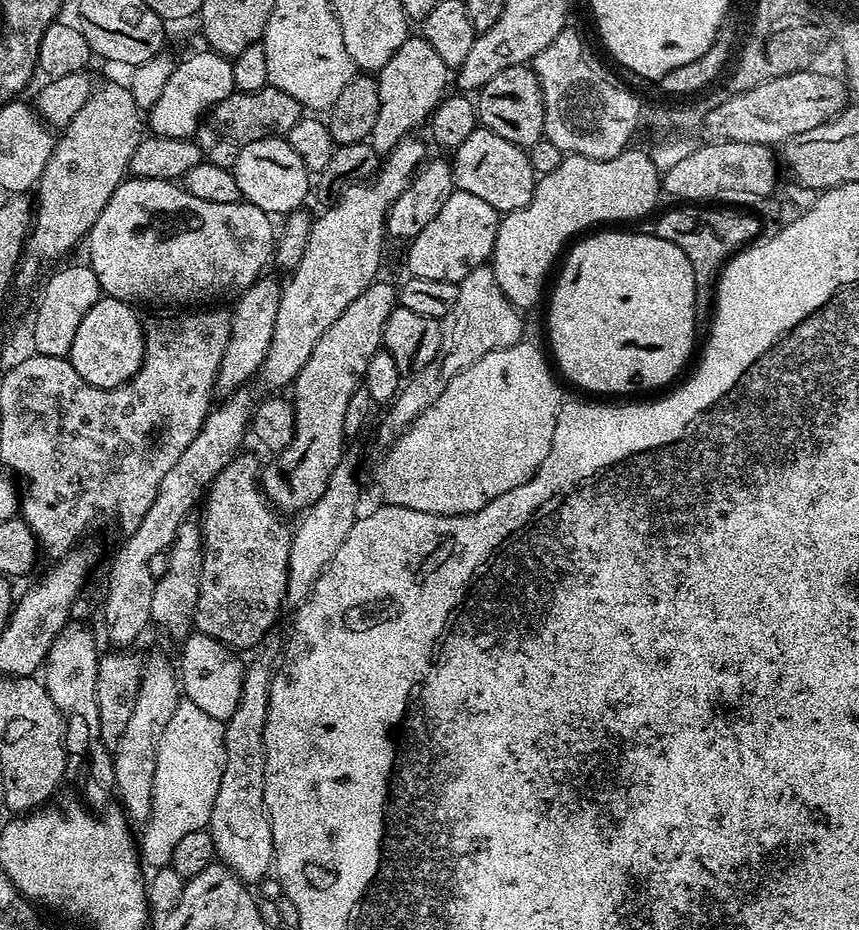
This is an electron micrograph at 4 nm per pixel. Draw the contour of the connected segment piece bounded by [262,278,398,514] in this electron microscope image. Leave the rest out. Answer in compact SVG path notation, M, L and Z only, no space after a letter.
M377 279L334 318L334 326L330 326L330 330L318 338L318 346L310 350L306 366L302 366L290 388L294 410L292 441L275 457L276 464L262 472L262 491L273 509L300 514L322 498L330 474L334 474L334 466L338 466L346 451L346 406L350 406L350 398L361 387L366 362L381 351L386 318L390 318L396 307L397 285Z

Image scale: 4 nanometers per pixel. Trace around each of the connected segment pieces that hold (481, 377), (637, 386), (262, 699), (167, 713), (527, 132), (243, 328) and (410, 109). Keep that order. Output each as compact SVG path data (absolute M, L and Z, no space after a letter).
M521 342L509 348L494 350L482 358L478 358L478 362L474 362L469 368L457 374L446 386L446 390L442 390L442 394L438 394L434 403L396 437L391 447L385 451L389 452L385 454L384 461L376 468L376 484L380 487L381 494L384 495L383 503L406 506L410 510L422 510L426 514L465 516L471 512L482 510L482 506L486 506L486 502L494 502L494 498L498 498L498 494L506 494L506 490L514 490L514 486L522 486L535 474L538 466L542 466L542 462L546 462L546 454L550 454L550 442L554 442L554 426L560 413L562 397L560 397L560 388L556 385L557 377L550 367L549 357L545 353L544 357L534 345L528 343Z
M600 230L577 239L567 249L559 265L560 273L559 268L555 273L547 297L551 359L558 372L560 367L561 377L564 375L570 383L588 392L648 392L651 388L667 389L673 383L671 380L684 367L689 367L688 359L696 344L698 325L694 266L690 266L690 258L675 240L667 240L651 231L608 231L612 230Z
M256 660L244 669L242 694L234 714L226 721L226 766L222 786L214 798L214 810L208 823L216 847L216 860L245 882L260 882L269 875L272 862L272 831L264 811L264 727L270 702L273 669Z
M156 652L152 657L144 660L144 673L142 682L138 686L138 698L134 702L134 714L130 714L130 722L126 726L126 731L122 734L122 742L112 752L112 761L114 762L114 789L115 795L120 795L118 801L129 821L144 822L152 814L152 787L154 786L154 766L156 765L156 751L158 742L162 738L162 730L166 730L166 722L174 718L174 710L179 706L182 699L182 689L178 679L177 669L163 656L162 653Z
M519 64L502 70L502 74L494 74L479 89L476 115L483 127L519 148L527 150L534 142L544 139L544 99L536 71L528 64Z
M268 274L261 275L245 292L235 297L236 305L230 308L230 338L220 359L216 375L215 391L220 394L235 392L245 387L251 376L259 373L260 366L268 356L270 338L274 334L274 318L278 316L281 281L271 280Z
M412 34L402 46L398 46L398 54L386 62L386 66L381 68L376 76L378 86L378 122L374 122L374 130L370 137L370 143L374 151L378 154L387 154L394 150L403 140L409 139L416 127L423 125L431 117L435 108L440 105L450 88L450 69L446 62L442 62L442 57L434 51L434 46L426 42L423 35Z

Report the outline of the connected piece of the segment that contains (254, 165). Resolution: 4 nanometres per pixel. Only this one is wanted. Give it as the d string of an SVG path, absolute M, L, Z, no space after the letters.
M271 136L243 145L238 154L238 162L234 162L230 171L234 174L234 182L238 182L241 197L247 203L258 206L258 210L269 214L287 214L305 207L310 173L287 139Z

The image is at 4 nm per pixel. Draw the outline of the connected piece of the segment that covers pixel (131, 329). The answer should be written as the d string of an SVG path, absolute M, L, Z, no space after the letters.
M101 295L78 325L74 346L67 354L74 370L90 386L117 388L125 384L144 365L144 325L131 303Z

